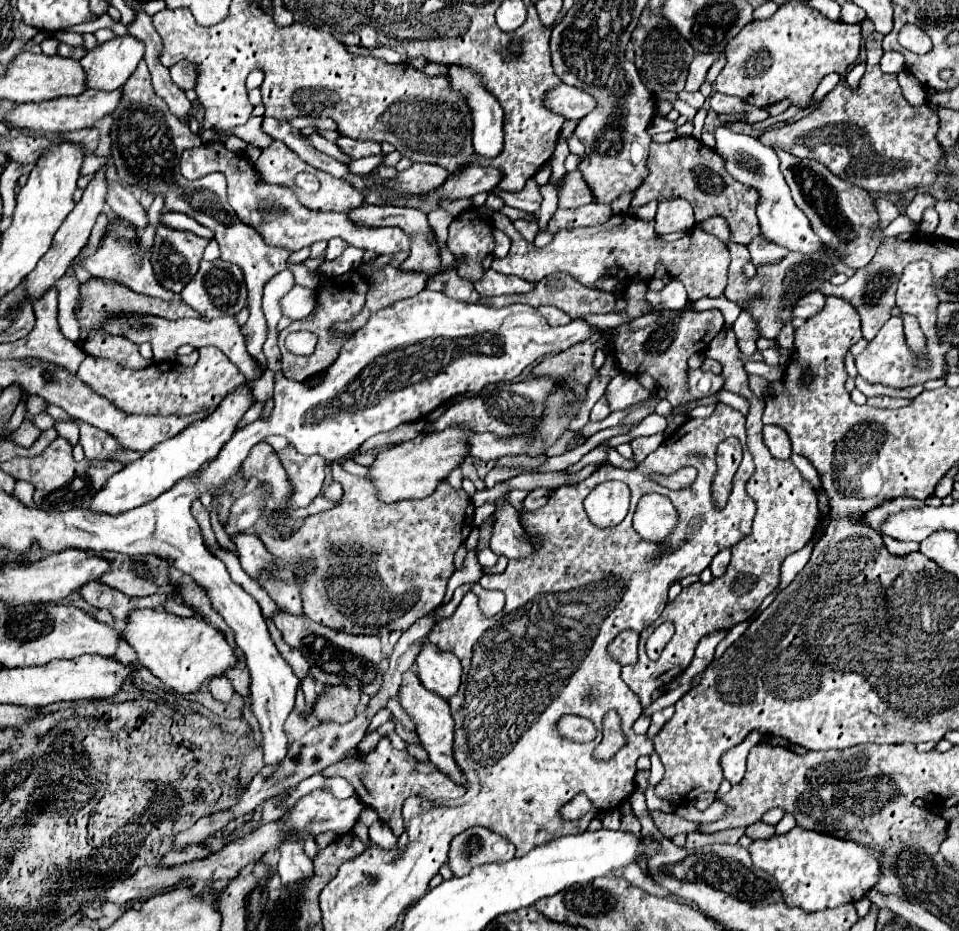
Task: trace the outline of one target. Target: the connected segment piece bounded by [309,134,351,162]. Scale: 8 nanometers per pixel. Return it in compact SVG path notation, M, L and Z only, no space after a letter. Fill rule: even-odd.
M311 134L311 136L309 136L309 140L311 140L311 144L313 144L319 152L329 154L329 156L333 156L333 158L341 160L341 162L351 162L351 158L349 158L349 156L345 156L345 154L337 148L337 144L333 144L333 142L329 142L329 140L321 138L319 134Z

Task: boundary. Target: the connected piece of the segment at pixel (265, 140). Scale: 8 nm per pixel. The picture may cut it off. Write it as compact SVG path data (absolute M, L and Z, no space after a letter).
M251 116L247 124L239 126L239 128L233 128L233 130L217 130L217 136L219 136L219 142L225 142L229 136L237 136L241 140L245 140L247 144L259 148L259 150L265 150L273 138L269 138L263 130L261 130L261 122L263 122L263 116L261 118L255 118Z

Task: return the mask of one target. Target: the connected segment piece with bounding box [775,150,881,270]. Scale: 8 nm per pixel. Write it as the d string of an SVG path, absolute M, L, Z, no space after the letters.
M783 150L775 152L781 158L781 172L791 188L793 200L797 208L803 210L805 216L809 218L815 234L823 242L829 242L829 246L845 250L849 254L849 258L845 258L847 266L855 270L865 268L881 242L881 232L877 230L877 214L873 214L873 198L859 186L853 186L851 182L845 182L831 174L819 162L795 158Z

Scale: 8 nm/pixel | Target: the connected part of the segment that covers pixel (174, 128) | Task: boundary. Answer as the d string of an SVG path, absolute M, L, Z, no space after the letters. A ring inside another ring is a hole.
M141 60L137 70L131 74L131 78L121 88L121 102L113 110L113 126L111 126L111 158L117 168L119 184L135 190L145 190L153 194L165 196L167 210L183 212L199 224L213 230L215 240L221 248L221 258L225 262L237 264L243 270L245 284L247 284L247 308L249 308L249 320L241 326L241 334L247 344L249 356L261 366L261 372L267 370L267 360L263 354L263 342L267 340L267 320L261 310L261 296L263 286L281 270L287 268L287 256L285 250L277 250L273 246L265 246L261 242L261 236L257 230L249 230L249 226L241 226L237 218L233 218L233 210L229 210L227 202L227 184L225 176L209 174L201 180L189 182L179 172L179 160L183 154L183 140L201 140L199 136L191 134L189 126L185 122L179 122L177 116L169 112L163 98L159 98L151 86L151 74L147 70L147 64Z

